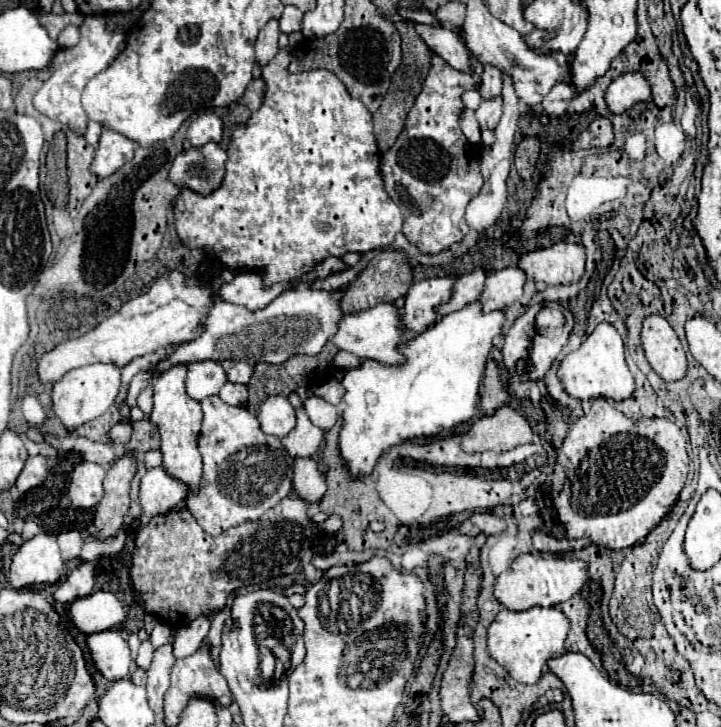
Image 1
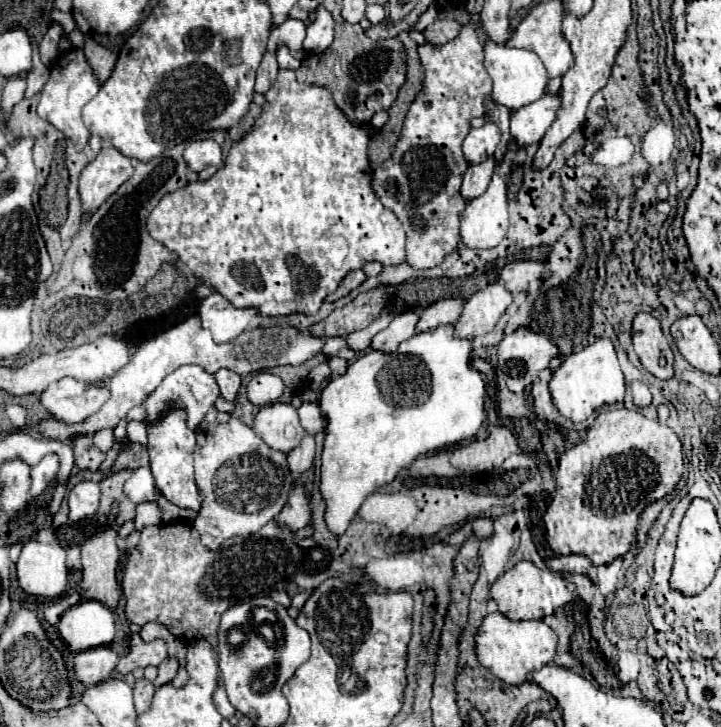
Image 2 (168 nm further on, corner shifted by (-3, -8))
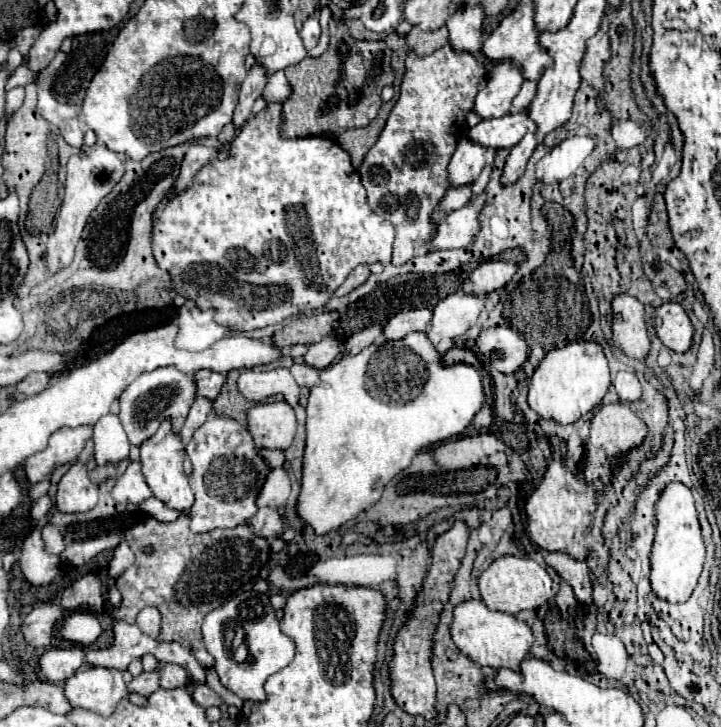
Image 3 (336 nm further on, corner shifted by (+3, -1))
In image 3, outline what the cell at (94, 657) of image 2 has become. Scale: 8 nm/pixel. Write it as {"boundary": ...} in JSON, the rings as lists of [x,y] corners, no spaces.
{"boundary":[[[51,648],[39,656],[39,668],[45,680],[65,682],[85,664],[85,652],[81,648]]]}

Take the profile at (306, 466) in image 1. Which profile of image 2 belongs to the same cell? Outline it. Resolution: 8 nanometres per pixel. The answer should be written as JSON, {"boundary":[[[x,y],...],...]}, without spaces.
{"boundary":[[[303,485],[293,487],[293,493],[289,495],[289,505],[285,505],[285,509],[279,513],[279,521],[285,521],[285,525],[289,525],[289,529],[297,531],[305,525],[309,525],[313,515],[309,497],[305,493]]]}

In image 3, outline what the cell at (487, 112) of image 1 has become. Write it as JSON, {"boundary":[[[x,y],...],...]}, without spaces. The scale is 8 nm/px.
{"boundary":[[[461,136],[459,146],[447,166],[449,186],[459,188],[459,186],[467,186],[467,184],[475,182],[485,166],[485,152],[487,152],[487,148]]]}

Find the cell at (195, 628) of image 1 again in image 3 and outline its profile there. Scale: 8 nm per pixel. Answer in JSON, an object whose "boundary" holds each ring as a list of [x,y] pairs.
{"boundary":[[[159,670],[155,672],[141,672],[127,684],[127,692],[141,694],[141,696],[151,696],[155,690],[159,690]]]}

